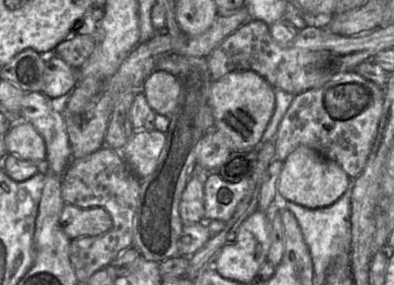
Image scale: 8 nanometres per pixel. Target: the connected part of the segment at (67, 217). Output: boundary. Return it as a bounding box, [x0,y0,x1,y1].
[60,203,112,239]

